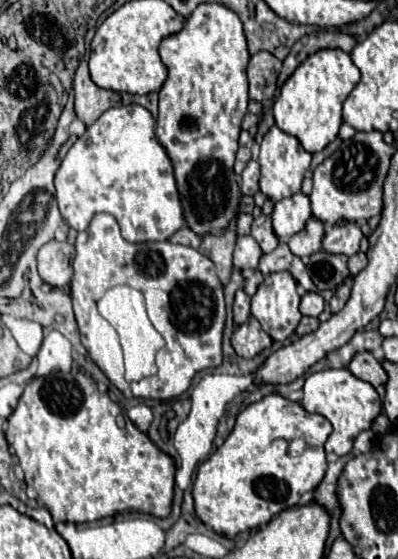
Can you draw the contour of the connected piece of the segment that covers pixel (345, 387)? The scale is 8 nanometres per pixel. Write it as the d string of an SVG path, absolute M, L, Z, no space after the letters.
M325 369L319 373L313 373L305 379L305 387L303 387L305 399L303 399L303 407L309 413L319 413L323 417L327 417L333 425L333 433L325 443L325 451L327 453L337 453L337 455L349 455L353 449L353 441L355 437L369 429L375 421L375 417L381 413L381 399L379 393L373 389L373 385L369 385L367 381L357 379L349 369Z

